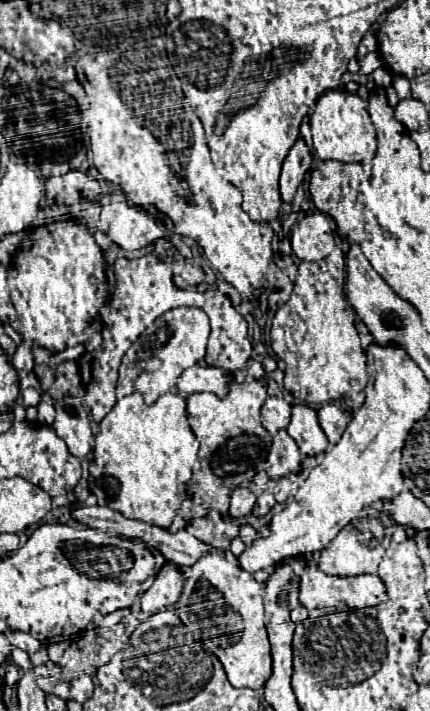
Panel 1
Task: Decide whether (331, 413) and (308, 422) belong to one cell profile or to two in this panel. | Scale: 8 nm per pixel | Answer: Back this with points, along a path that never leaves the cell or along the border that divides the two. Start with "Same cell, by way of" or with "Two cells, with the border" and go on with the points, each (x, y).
Two cells, with the border (317, 411), (320, 426), (322, 427), (324, 434), (326, 434), (326, 438), (329, 440), (330, 446)

